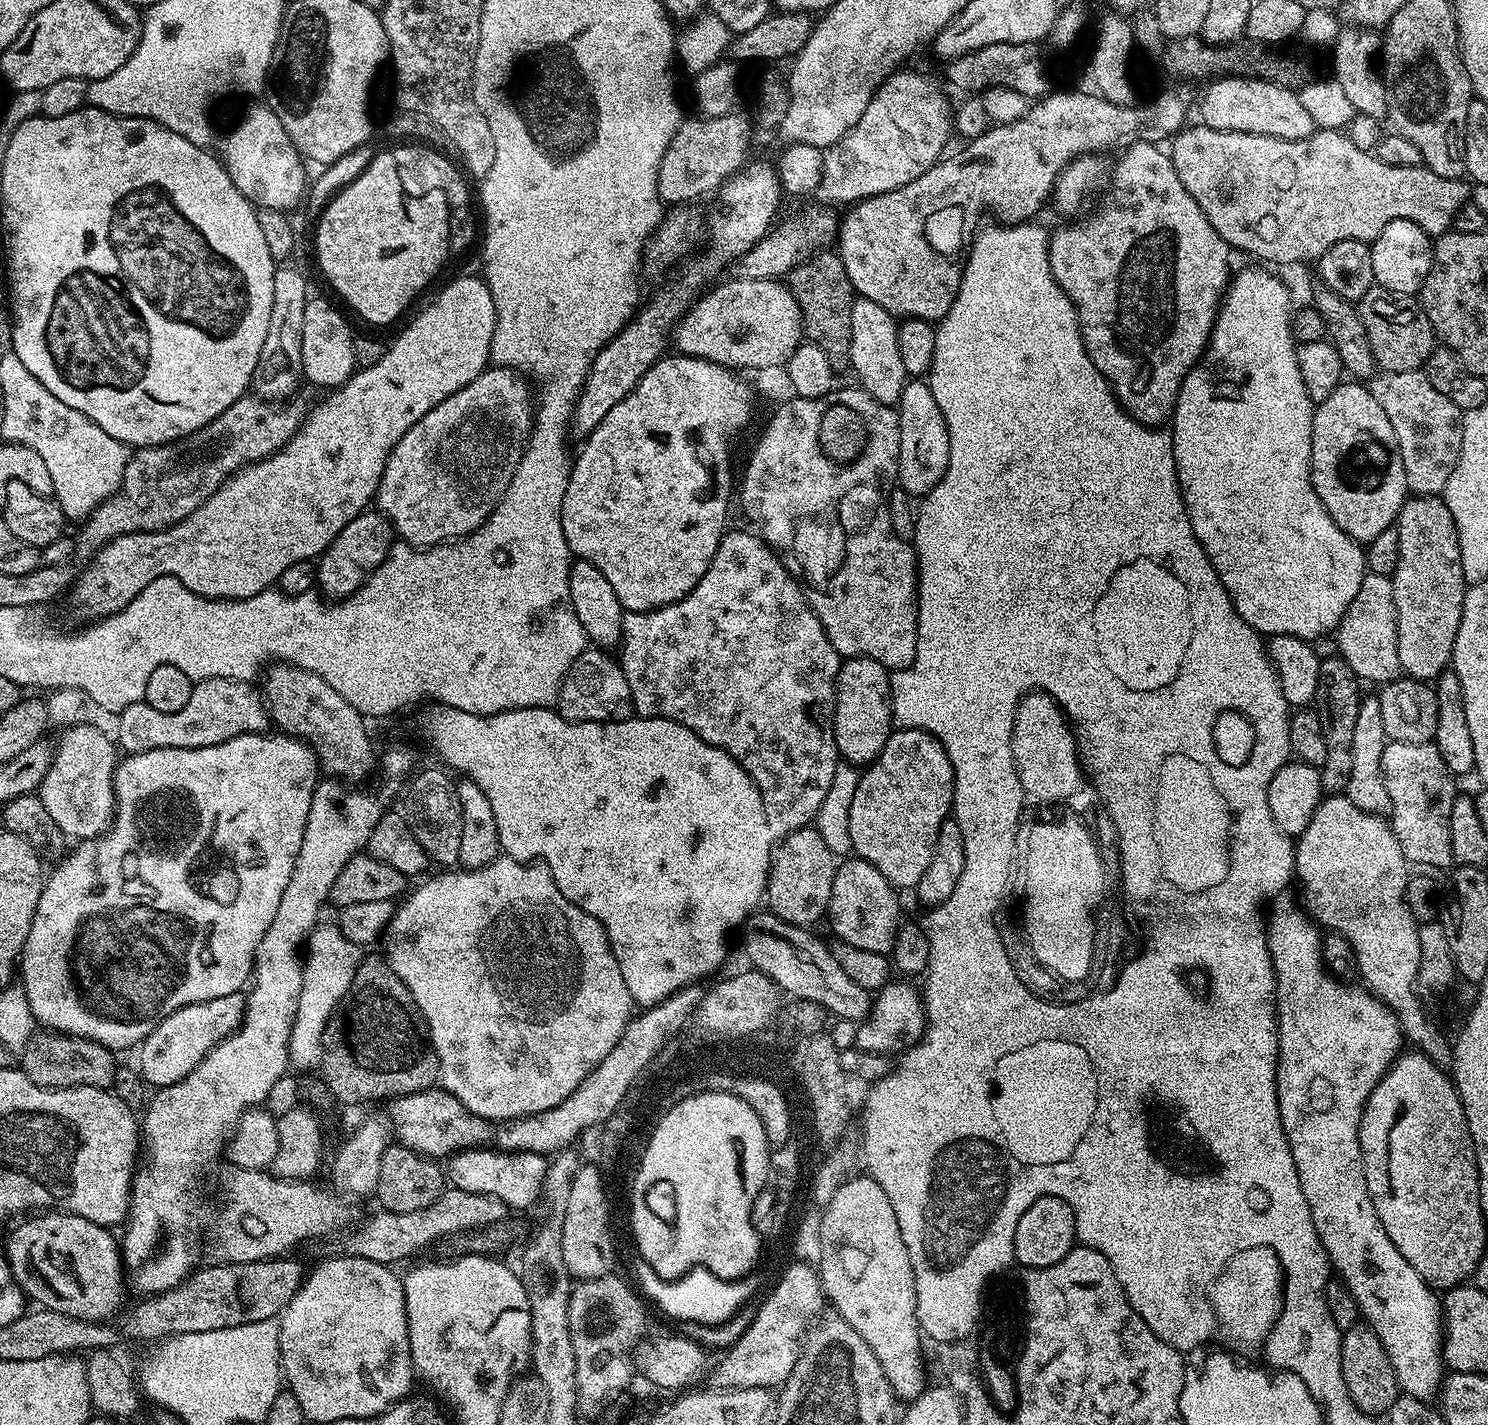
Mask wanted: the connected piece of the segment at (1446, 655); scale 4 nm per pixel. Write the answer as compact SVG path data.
M1409 495L1404 501L1394 525L1398 530L1398 566L1394 570L1391 582L1394 586L1394 606L1398 618L1398 660L1401 673L1405 677L1435 681L1441 672L1449 667L1454 638L1458 634L1458 626L1462 622L1462 606L1466 581L1462 574L1462 558L1458 546L1458 530L1454 526L1454 518L1439 495Z

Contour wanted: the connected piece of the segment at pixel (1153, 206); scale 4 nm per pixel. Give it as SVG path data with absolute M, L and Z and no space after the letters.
M1141 140L1136 144L1127 145L1119 153L1121 156L1120 165L1116 168L1116 185L1113 186L1108 201L1093 216L1086 217L1084 224L1072 224L1069 228L1053 231L1048 241L1048 261L1052 277L1076 307L1076 316L1080 319L1080 333L1084 339L1086 350L1092 355L1094 366L1107 378L1108 385L1116 393L1116 399L1120 401L1121 408L1138 423L1149 426L1164 426L1171 421L1172 411L1176 408L1178 390L1188 371L1200 361L1200 357L1208 348L1212 327L1216 325L1216 315L1220 312L1220 305L1230 283L1230 271L1228 272L1230 249L1228 244L1220 237L1218 230L1214 230L1214 226L1210 222L1210 218L1206 218L1202 206L1198 206L1198 202L1194 202L1194 198L1188 193L1186 186L1182 186L1182 178L1178 178L1178 170L1174 170L1171 155L1165 149L1163 152L1162 149L1160 144L1147 144Z

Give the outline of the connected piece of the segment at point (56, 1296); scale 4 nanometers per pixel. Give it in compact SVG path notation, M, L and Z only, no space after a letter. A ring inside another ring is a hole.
M44 1210L39 1214L29 1215L20 1223L24 1222L25 1224L18 1225L16 1229L11 1229L13 1232L8 1240L6 1255L18 1286L31 1303L33 1300L33 1305L69 1315L70 1318L97 1322L111 1321L125 1307L126 1269L122 1259L122 1248L117 1237L115 1240L111 1236L113 1233L109 1229L69 1212L55 1210Z

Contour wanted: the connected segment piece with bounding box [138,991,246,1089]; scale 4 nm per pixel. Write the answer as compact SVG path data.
M239 991L174 1010L174 1014L167 1016L142 1041L138 1071L143 1076L144 1083L161 1089L186 1078L186 1074L190 1074L190 1070L194 1070L194 1066L198 1066L198 1062L208 1056L208 1052L217 1048L243 1024L245 1003L245 993Z

